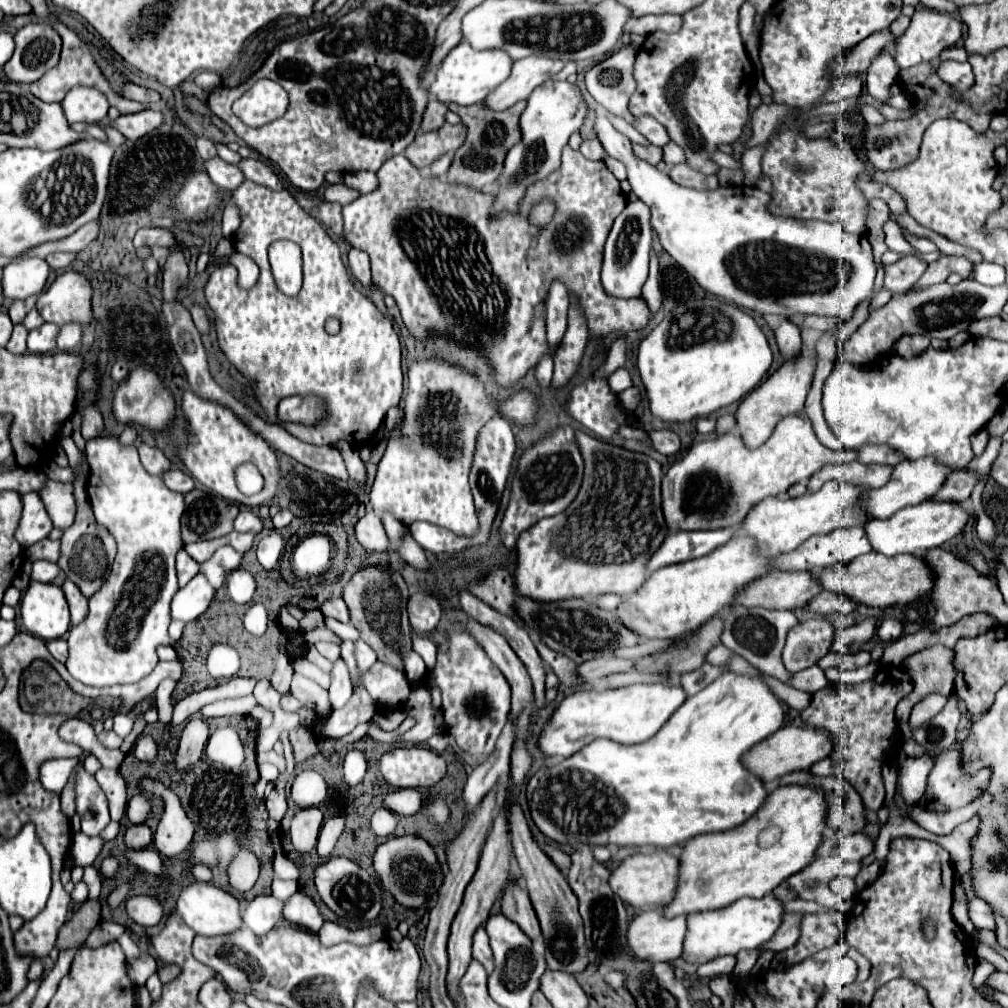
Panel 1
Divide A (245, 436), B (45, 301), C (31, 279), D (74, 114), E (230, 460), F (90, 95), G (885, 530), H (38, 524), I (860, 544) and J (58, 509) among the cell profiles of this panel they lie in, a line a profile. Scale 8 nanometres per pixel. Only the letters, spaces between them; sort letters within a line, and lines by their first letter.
A E
B
C
D F
G
H
I
J

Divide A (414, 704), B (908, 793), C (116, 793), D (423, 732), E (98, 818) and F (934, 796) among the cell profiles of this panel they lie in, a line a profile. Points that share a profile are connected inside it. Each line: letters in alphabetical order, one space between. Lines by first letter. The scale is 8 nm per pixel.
A D
B
C
E
F

